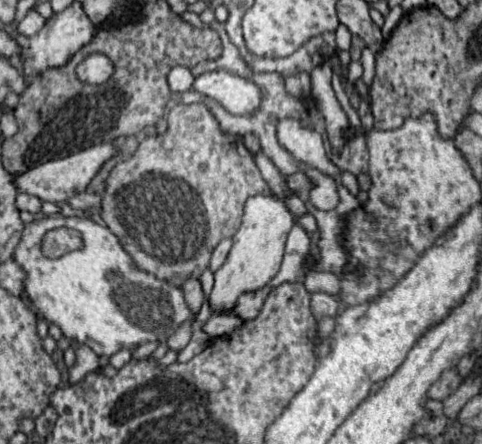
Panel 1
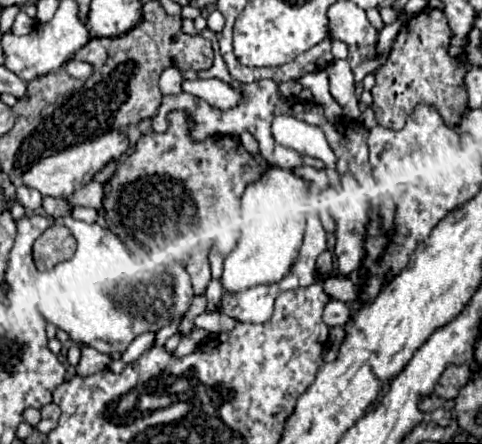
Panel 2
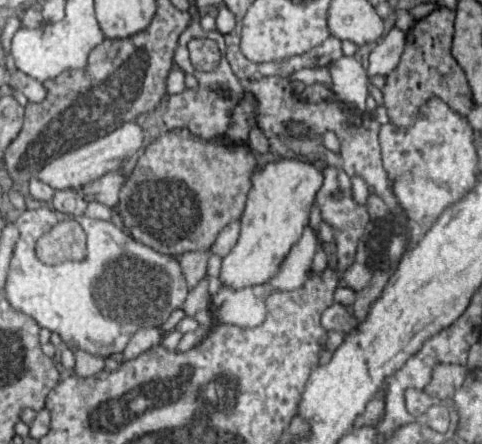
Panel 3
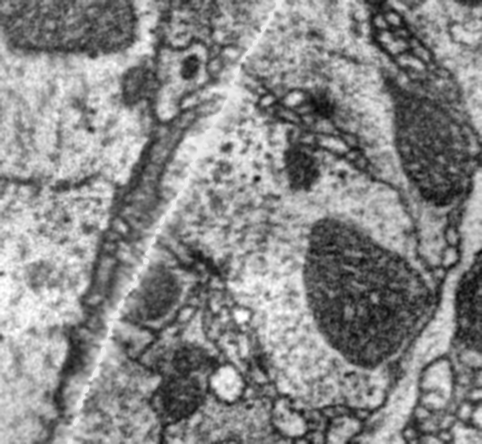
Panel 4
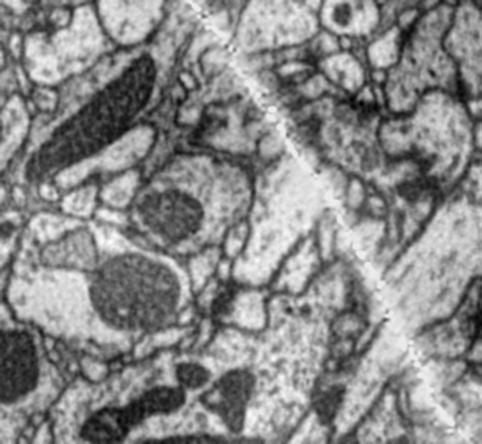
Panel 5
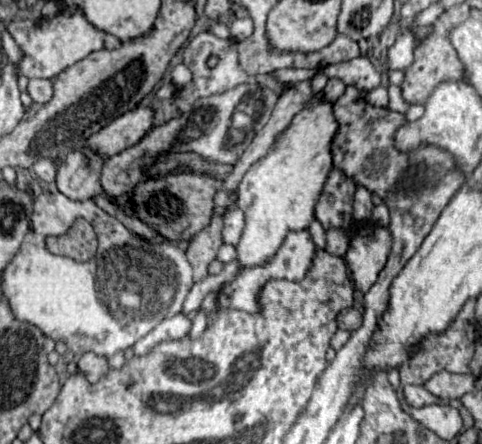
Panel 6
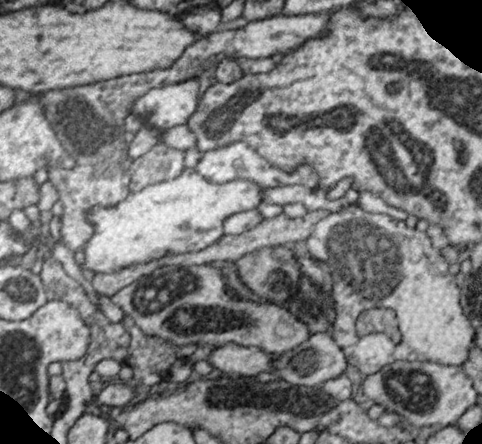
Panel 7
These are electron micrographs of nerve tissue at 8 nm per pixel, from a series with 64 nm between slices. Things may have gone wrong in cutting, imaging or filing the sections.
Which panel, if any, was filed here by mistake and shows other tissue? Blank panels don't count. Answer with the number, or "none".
4

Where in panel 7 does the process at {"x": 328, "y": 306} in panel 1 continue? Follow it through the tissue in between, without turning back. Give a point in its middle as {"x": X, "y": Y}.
{"x": 226, "y": 70}

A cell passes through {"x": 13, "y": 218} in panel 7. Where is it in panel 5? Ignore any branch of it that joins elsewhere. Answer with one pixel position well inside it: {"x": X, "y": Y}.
{"x": 384, "y": 54}

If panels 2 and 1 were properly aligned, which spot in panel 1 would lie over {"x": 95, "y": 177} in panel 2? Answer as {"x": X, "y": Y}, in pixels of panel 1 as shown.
{"x": 100, "y": 181}

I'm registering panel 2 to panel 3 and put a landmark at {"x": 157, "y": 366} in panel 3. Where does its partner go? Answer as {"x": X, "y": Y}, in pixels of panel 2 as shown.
{"x": 164, "y": 363}

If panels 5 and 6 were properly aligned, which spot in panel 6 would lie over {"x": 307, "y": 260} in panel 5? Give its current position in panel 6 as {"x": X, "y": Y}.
{"x": 303, "y": 254}

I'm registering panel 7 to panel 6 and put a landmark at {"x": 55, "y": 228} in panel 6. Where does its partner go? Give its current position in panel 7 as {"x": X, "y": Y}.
{"x": 384, "y": 348}

